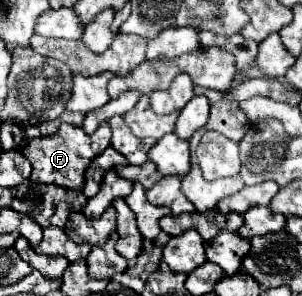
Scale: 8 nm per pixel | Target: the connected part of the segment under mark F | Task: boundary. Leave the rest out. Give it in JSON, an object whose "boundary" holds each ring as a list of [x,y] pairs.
{"boundary":[[[103,123],[95,131],[95,135],[87,135],[81,127],[61,125],[59,133],[51,135],[51,137],[41,137],[41,139],[29,141],[29,145],[23,149],[23,155],[33,165],[31,181],[57,185],[57,187],[65,187],[65,189],[71,189],[71,191],[83,191],[87,167],[91,165],[91,161],[95,157],[99,157],[99,153],[103,153],[103,149],[109,147],[109,141],[111,141],[109,123]]]}

